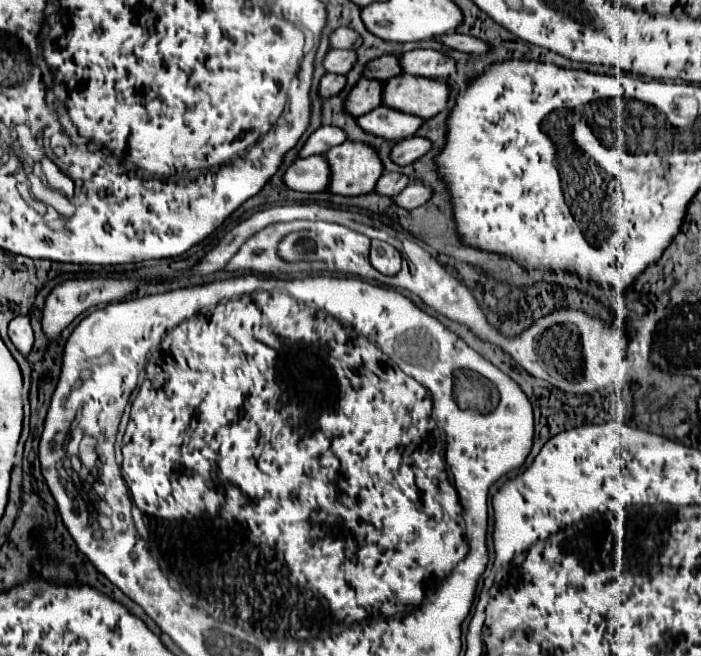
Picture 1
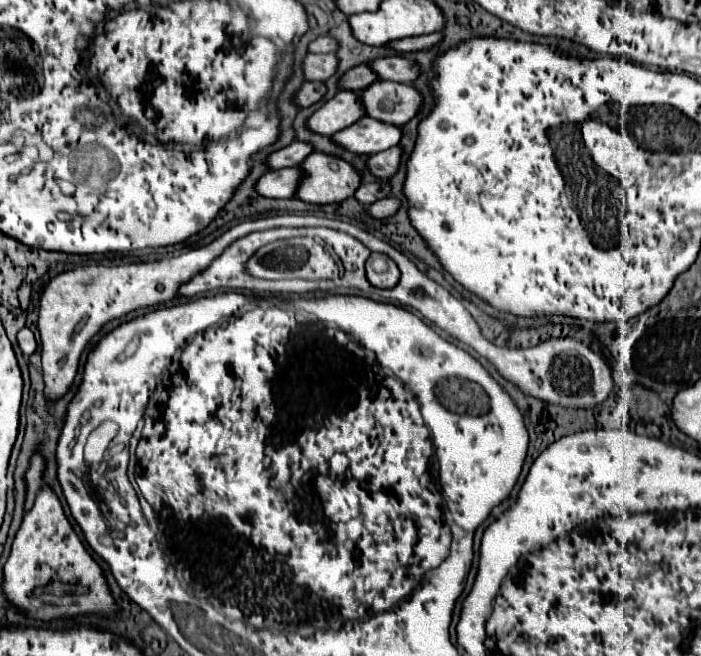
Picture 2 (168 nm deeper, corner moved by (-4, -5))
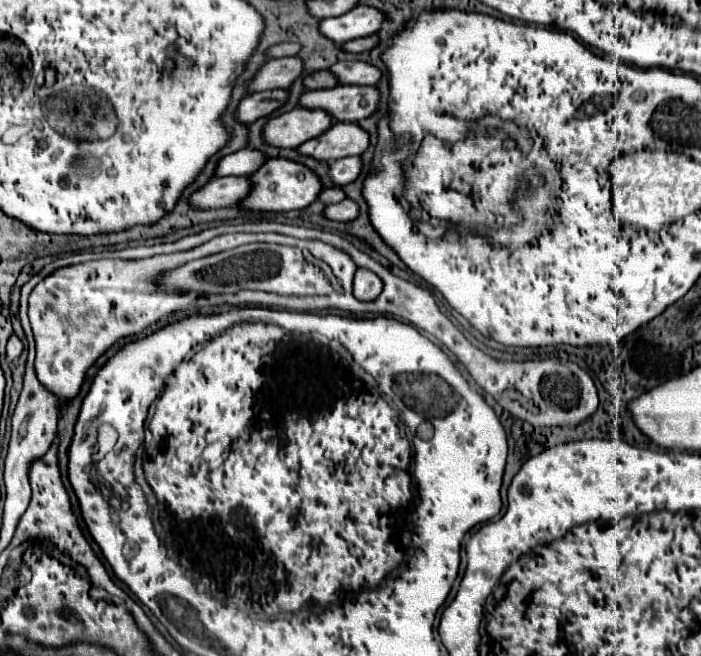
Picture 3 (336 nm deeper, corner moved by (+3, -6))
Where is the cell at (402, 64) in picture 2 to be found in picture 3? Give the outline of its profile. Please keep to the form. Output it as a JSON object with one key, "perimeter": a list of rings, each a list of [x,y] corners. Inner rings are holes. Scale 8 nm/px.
{"perimeter":[[[360,60],[336,62],[336,66],[332,66],[330,70],[338,76],[340,84],[358,84],[358,86],[370,84],[372,86],[372,84],[378,84],[382,78],[382,72],[376,66],[368,62],[360,62]]]}

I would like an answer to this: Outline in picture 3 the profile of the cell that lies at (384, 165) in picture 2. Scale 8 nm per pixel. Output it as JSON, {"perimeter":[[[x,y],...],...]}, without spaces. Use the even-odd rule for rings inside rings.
{"perimeter":[[[348,156],[330,162],[330,176],[336,184],[344,186],[354,182],[362,172],[362,158],[360,156]]]}

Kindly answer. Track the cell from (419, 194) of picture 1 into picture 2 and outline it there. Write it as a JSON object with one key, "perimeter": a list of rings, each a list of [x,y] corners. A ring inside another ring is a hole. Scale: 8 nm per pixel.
{"perimeter":[[[385,197],[367,205],[365,211],[375,219],[385,219],[385,217],[391,217],[397,211],[397,207],[399,207],[399,201],[395,201],[393,197]]]}

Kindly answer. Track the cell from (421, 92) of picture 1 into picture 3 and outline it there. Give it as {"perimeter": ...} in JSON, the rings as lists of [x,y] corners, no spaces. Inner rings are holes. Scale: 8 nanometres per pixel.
{"perimeter":[[[340,84],[328,90],[306,90],[300,104],[304,108],[322,108],[340,122],[358,122],[380,108],[380,90],[376,86]]]}

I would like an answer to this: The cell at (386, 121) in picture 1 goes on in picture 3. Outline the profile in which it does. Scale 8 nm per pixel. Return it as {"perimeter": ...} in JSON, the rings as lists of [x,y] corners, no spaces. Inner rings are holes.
{"perimeter":[[[336,122],[330,130],[298,146],[298,150],[316,160],[340,160],[346,156],[362,156],[370,146],[370,136],[364,128],[352,122]]]}

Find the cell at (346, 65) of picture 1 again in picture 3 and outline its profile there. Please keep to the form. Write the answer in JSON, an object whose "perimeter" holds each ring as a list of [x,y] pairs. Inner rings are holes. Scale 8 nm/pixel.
{"perimeter":[[[300,56],[272,58],[264,64],[258,76],[250,82],[250,92],[262,92],[272,88],[290,88],[298,76],[304,72],[304,62]]]}

